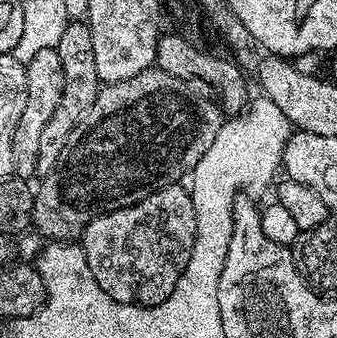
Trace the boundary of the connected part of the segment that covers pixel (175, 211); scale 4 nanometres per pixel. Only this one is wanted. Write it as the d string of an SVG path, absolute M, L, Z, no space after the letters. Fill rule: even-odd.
M185 186L165 187L136 205L121 207L94 218L80 236L80 246L92 269L92 277L118 303L151 307L176 289L192 257L196 233L196 209Z

